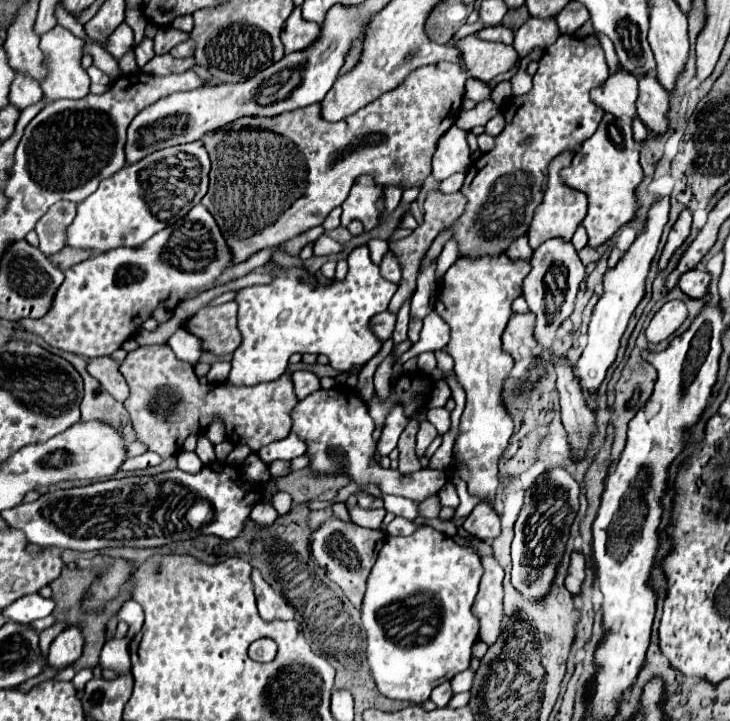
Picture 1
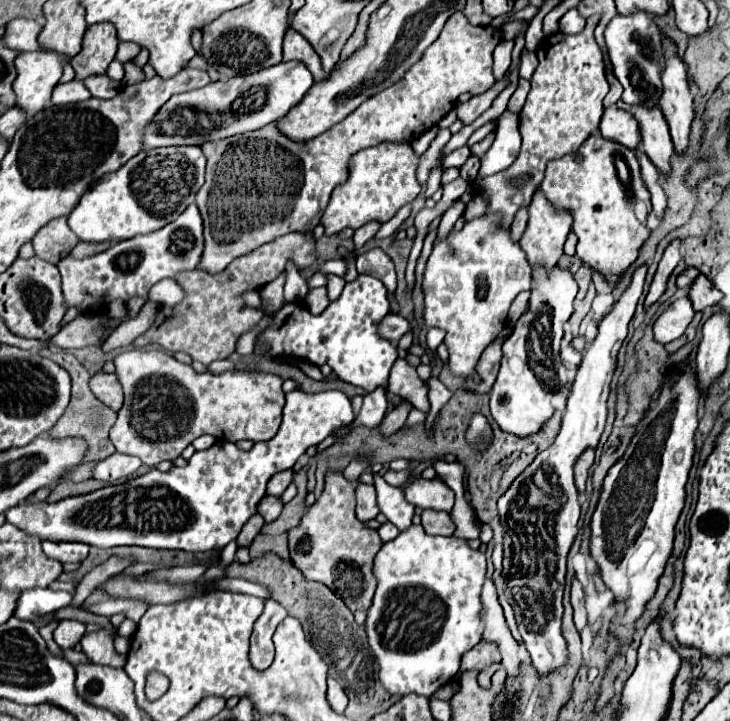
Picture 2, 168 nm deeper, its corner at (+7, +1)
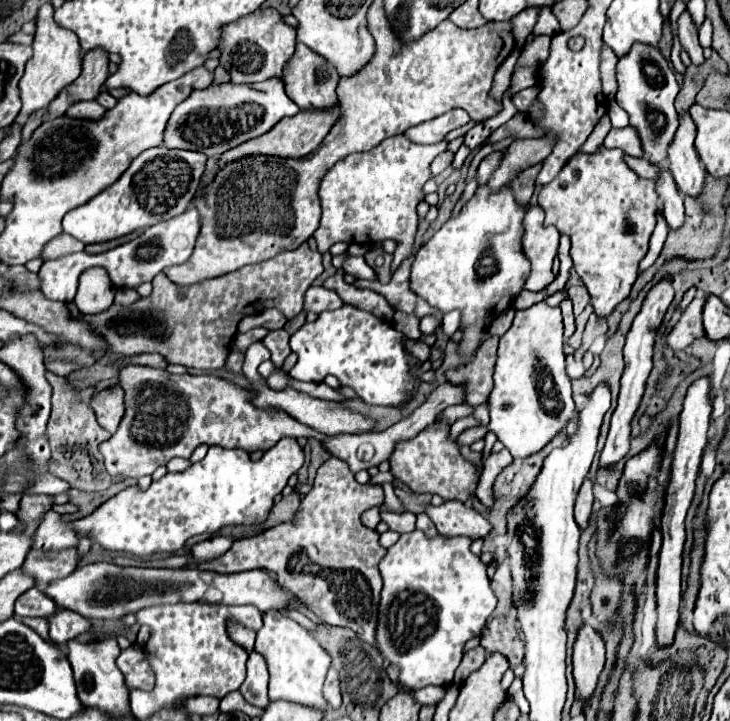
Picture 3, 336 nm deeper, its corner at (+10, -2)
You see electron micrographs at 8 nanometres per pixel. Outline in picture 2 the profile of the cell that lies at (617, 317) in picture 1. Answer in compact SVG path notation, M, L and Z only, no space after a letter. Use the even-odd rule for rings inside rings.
M641 265L631 275L631 283L613 303L611 311L601 319L597 337L585 351L577 367L575 381L567 399L561 431L555 443L541 451L533 463L511 483L499 499L499 517L503 525L503 577L505 597L515 611L519 633L533 659L539 675L555 671L567 659L565 639L561 635L563 589L565 589L565 561L569 547L577 535L581 507L577 501L577 487L573 483L575 459L587 447L597 447L607 419L609 383L617 363L617 351L627 337L629 321L635 313L637 301L643 293L647 265Z

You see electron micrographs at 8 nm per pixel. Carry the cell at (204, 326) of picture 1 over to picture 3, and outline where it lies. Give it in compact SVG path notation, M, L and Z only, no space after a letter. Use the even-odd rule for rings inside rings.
M302 244L294 252L282 252L274 256L272 260L250 264L230 274L210 278L206 282L198 282L190 286L178 286L166 280L164 274L158 274L152 280L150 296L138 298L130 306L112 304L104 312L82 314L78 316L78 320L84 320L98 336L102 336L108 344L108 352L112 354L132 356L132 354L142 354L142 352L158 352L160 356L168 360L168 364L182 364L186 368L200 368L200 370L216 370L216 368L222 368L222 364L226 362L232 340L238 332L238 322L244 316L259 313L266 308L277 308L288 320L294 318L304 306L306 290L312 286L312 282L320 274L322 274L322 256L318 252L312 252L308 244Z

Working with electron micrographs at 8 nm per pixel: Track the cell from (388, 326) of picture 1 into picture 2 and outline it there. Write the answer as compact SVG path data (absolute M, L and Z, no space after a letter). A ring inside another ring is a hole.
M389 313L387 317L383 317L383 319L379 321L377 329L379 329L379 335L381 335L381 337L385 337L385 339L391 341L391 343L397 343L399 337L401 337L405 331L411 329L411 323L409 323L407 319L403 319L401 315Z

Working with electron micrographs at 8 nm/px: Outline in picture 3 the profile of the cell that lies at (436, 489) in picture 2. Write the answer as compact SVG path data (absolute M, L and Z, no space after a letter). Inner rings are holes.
M456 500L444 502L440 506L430 504L426 514L436 524L440 536L468 536L470 540L484 540L492 532L492 524L480 512Z

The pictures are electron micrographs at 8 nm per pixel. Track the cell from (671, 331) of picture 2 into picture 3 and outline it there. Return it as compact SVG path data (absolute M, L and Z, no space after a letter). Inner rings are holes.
M698 292L692 304L686 308L674 330L668 334L668 344L672 350L684 350L688 348L696 338L704 336L704 326L702 326L702 308L706 304L706 294Z

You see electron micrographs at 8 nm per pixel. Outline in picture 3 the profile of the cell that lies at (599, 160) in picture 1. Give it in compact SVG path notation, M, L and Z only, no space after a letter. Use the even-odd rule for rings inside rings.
M600 148L598 154L576 154L570 158L570 162L566 162L558 178L546 184L538 194L538 204L546 212L544 226L554 226L560 234L568 234L572 238L570 254L574 260L574 270L588 288L590 302L598 318L608 318L614 308L628 298L632 284L638 278L638 264L648 252L648 240L656 226L658 194L654 190L654 180L636 176L626 166L622 156L624 152L606 148Z

